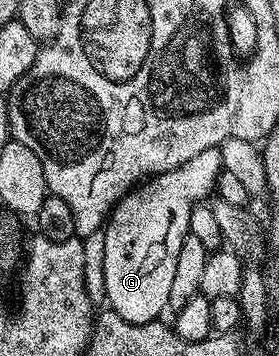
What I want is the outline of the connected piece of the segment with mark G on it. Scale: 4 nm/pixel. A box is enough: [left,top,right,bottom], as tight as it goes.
[104,149,222,324]

